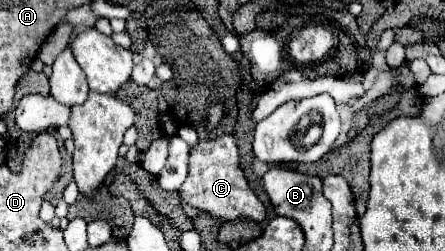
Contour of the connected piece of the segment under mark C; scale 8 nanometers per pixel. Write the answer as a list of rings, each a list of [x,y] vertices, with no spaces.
[[[218,135],[214,139],[198,139],[194,147],[190,147],[188,159],[188,177],[178,189],[178,195],[190,207],[196,207],[202,213],[208,213],[222,223],[234,221],[238,217],[248,217],[254,221],[264,221],[266,207],[258,199],[258,195],[250,189],[240,161],[238,161],[238,145],[234,135]]]

